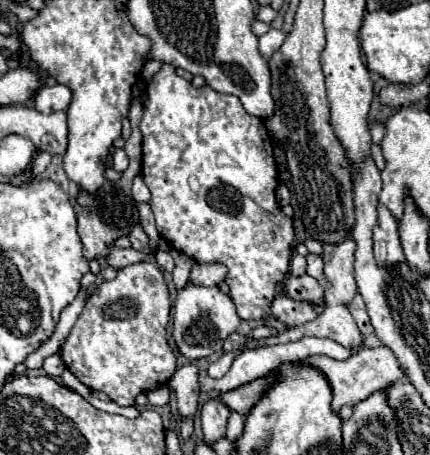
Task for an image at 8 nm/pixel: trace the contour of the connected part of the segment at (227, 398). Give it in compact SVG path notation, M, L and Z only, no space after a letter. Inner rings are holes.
M272 377L264 379L256 379L252 383L246 383L244 387L238 387L236 391L228 391L228 393L220 393L220 399L224 399L224 403L232 409L238 411L240 415L248 413L248 407L252 407L252 403L256 403L256 395L260 395L260 391L264 391L264 383L270 383Z

